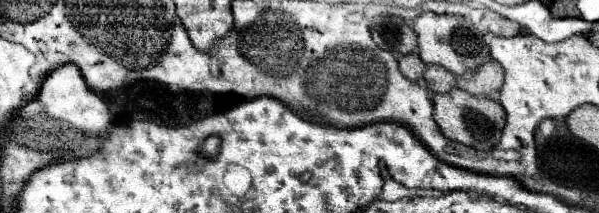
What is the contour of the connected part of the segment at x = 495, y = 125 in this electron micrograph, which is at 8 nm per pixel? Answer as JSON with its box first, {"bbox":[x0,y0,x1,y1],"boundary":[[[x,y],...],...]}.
{"bbox":[434,87,506,151],"boundary":[[[454,87],[450,93],[434,95],[434,119],[446,139],[468,145],[478,151],[490,151],[498,145],[506,125],[506,113],[498,101],[486,97],[472,97],[470,93]]]}

